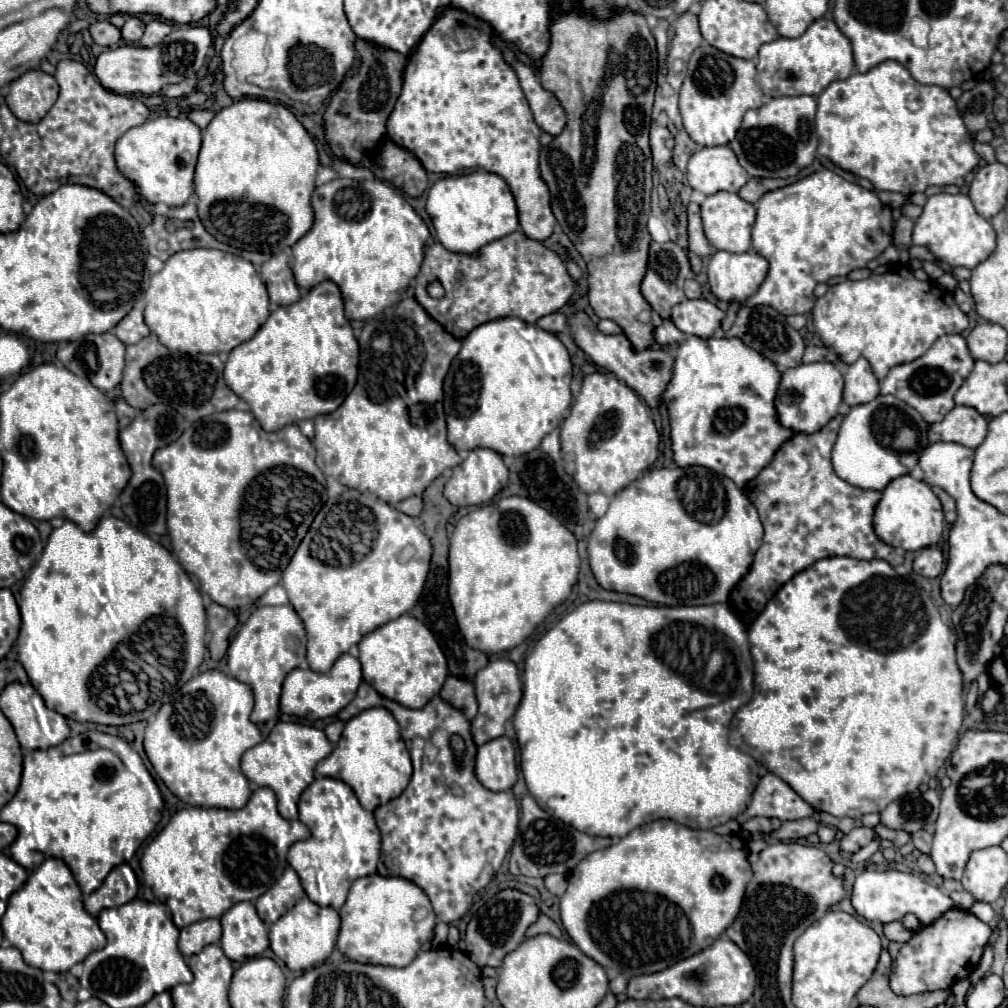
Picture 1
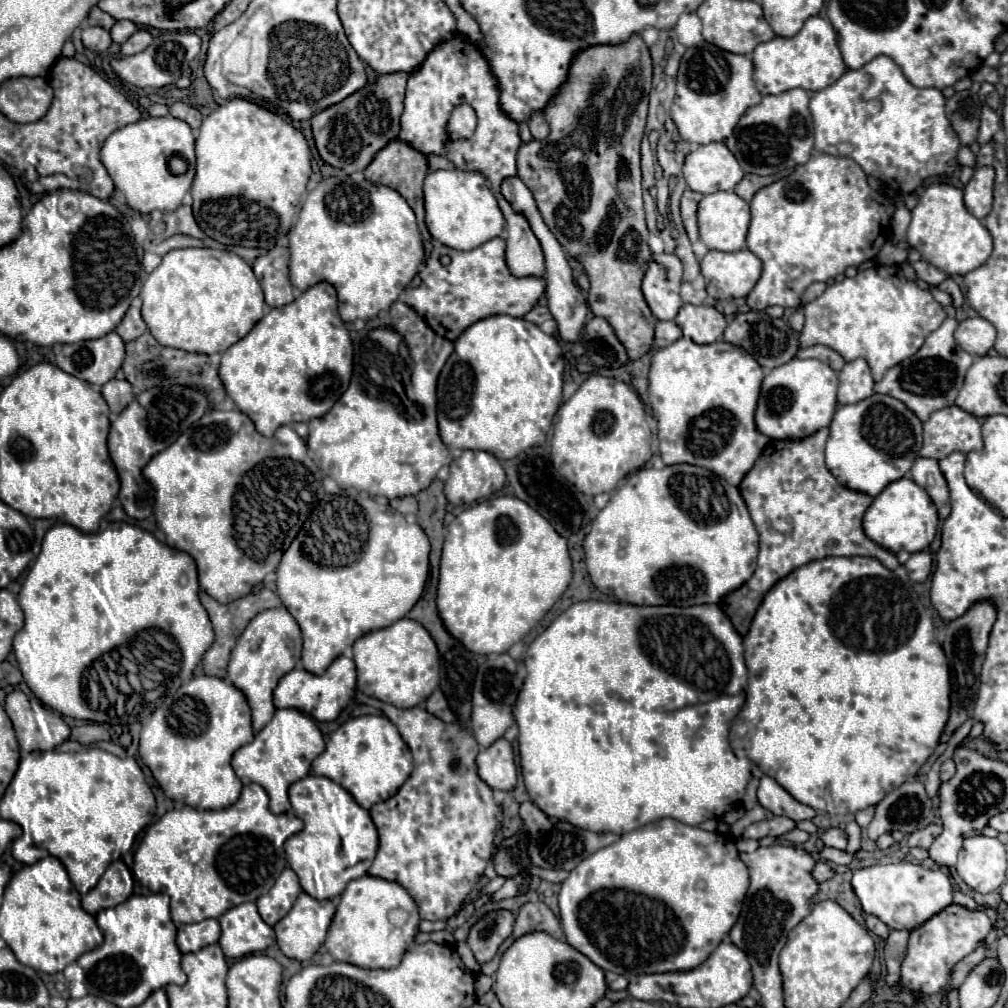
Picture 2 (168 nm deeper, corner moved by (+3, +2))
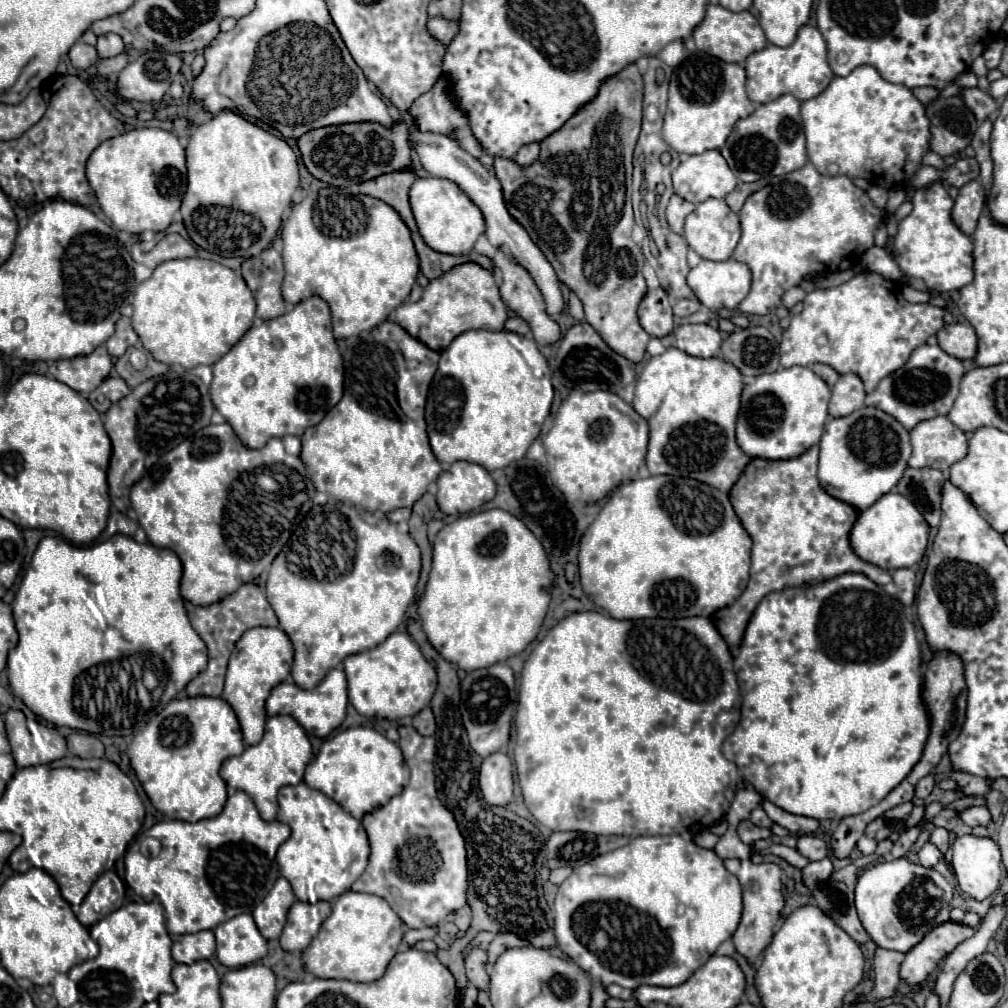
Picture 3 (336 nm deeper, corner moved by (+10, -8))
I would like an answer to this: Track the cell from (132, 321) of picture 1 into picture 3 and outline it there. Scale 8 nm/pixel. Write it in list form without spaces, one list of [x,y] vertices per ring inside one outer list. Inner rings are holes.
[[[121,317],[121,319],[117,321],[117,325],[115,325],[115,333],[107,339],[105,347],[107,347],[109,355],[121,357],[121,355],[123,355],[129,347],[133,347],[137,341],[139,341],[139,337],[137,337],[137,333],[135,333],[133,327],[131,327],[129,317]]]

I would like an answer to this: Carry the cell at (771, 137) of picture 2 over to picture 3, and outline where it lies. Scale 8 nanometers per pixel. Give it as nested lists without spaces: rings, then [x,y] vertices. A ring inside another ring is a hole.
[[[781,95],[779,99],[759,105],[749,117],[739,119],[731,131],[721,155],[725,157],[729,169],[741,181],[757,181],[761,177],[785,175],[807,163],[803,121],[799,115],[801,101],[793,95]]]

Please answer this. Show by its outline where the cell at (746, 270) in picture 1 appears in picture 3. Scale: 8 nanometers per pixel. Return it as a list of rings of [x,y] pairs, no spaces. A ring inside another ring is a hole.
[[[735,259],[727,261],[701,261],[687,275],[687,285],[697,299],[715,309],[735,309],[747,297],[751,287],[751,271],[745,263]]]

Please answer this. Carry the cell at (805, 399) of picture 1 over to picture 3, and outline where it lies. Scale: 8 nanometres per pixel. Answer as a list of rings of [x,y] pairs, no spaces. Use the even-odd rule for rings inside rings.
[[[789,367],[779,369],[773,375],[757,375],[757,379],[743,387],[741,393],[741,409],[737,415],[737,445],[749,457],[761,457],[767,461],[779,459],[793,459],[803,455],[807,449],[819,443],[823,425],[827,421],[827,405],[829,405],[831,391],[827,383],[815,375],[809,367]]]

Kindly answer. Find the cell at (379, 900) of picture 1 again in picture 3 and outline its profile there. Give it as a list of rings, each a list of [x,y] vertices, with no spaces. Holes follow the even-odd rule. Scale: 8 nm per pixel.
[[[347,891],[333,905],[331,915],[325,919],[325,923],[317,933],[317,939],[313,939],[309,947],[303,951],[303,969],[313,977],[321,979],[347,979],[369,983],[385,973],[385,967],[389,965],[389,961],[397,953],[397,947],[401,945],[401,937],[403,937],[403,923],[397,917],[397,913],[389,907],[389,903],[385,903],[385,899],[377,895]]]

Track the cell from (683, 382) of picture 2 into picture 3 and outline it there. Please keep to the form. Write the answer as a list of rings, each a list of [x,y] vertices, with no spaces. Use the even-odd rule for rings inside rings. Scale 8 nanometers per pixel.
[[[669,347],[665,353],[651,357],[635,383],[633,409],[647,419],[649,423],[649,447],[647,447],[647,467],[651,475],[681,475],[691,477],[711,487],[717,487],[721,493],[729,493],[733,483],[739,479],[745,465],[751,461],[735,441],[735,419],[737,407],[741,403],[743,379],[737,367],[711,357],[701,359],[687,355],[677,347]]]

